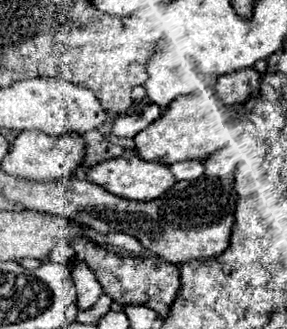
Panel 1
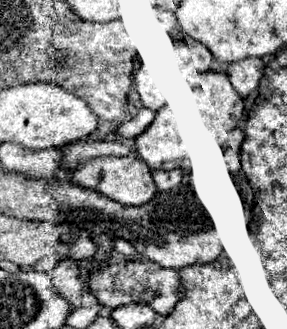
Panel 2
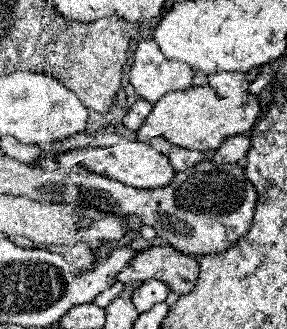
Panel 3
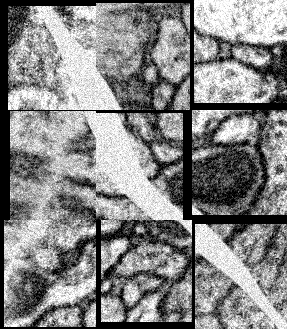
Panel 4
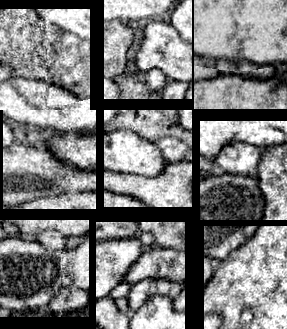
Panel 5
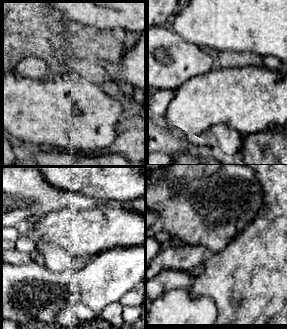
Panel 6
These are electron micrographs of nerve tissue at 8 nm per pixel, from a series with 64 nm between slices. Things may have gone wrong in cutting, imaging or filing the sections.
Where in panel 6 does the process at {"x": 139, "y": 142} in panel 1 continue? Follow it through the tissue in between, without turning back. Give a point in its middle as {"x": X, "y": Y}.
{"x": 253, "y": 100}

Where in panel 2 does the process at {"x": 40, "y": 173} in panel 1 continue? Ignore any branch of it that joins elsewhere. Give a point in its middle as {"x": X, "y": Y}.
{"x": 41, "y": 165}

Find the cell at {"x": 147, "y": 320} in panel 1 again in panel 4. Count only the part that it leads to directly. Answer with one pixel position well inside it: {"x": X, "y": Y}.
{"x": 136, "y": 286}

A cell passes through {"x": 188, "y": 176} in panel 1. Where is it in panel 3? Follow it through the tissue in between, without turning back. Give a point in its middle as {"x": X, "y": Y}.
{"x": 180, "y": 159}

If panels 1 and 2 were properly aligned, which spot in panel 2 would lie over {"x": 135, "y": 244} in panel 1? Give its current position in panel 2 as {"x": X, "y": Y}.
{"x": 127, "y": 249}

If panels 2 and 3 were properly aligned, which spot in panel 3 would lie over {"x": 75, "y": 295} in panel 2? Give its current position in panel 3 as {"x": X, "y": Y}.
{"x": 97, "y": 276}

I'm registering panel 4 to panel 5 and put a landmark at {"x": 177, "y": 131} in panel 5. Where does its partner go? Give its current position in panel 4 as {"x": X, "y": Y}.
{"x": 161, "y": 136}

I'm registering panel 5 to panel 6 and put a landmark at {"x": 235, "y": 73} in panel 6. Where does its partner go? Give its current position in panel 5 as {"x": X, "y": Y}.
{"x": 247, "y": 76}

